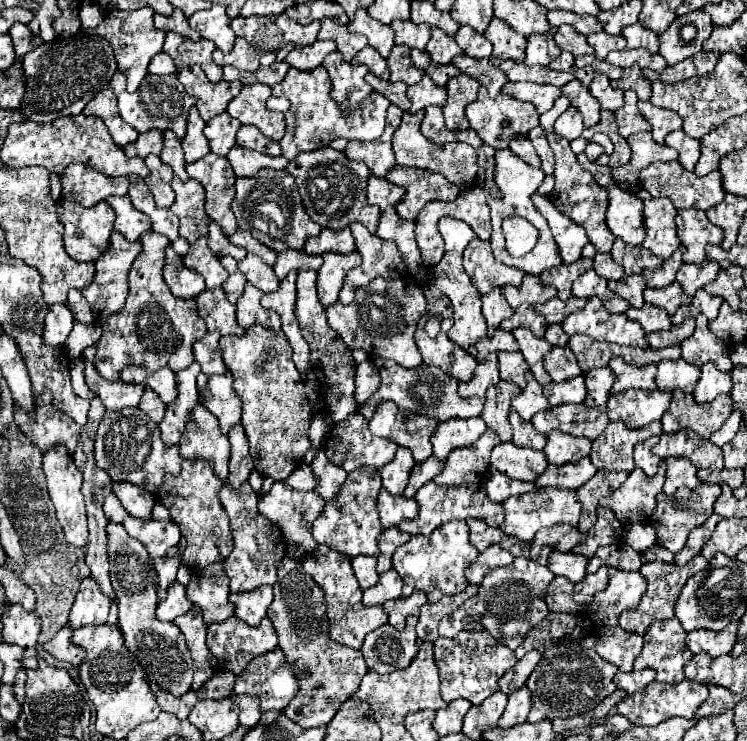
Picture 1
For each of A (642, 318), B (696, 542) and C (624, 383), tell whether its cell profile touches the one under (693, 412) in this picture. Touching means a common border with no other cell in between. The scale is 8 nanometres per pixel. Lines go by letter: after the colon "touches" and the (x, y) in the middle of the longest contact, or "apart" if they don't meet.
A: apart
B: apart
C: apart

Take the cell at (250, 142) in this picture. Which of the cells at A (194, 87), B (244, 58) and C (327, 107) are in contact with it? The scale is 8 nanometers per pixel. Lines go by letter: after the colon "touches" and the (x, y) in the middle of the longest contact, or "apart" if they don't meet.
A: apart
B: apart
C: touches (280, 147)

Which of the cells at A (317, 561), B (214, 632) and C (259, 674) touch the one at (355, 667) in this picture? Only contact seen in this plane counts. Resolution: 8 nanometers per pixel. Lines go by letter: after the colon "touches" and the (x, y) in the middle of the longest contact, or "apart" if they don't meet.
A: touches (326, 608)
B: touches (273, 629)
C: touches (294, 672)

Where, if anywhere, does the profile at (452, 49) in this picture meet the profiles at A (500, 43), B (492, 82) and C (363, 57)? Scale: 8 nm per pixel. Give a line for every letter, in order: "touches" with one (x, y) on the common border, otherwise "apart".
A: apart
B: touches (457, 55)
C: apart

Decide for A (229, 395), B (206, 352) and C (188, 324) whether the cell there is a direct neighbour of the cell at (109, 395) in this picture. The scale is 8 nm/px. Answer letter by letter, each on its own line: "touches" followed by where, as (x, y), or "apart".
A: apart
B: apart
C: touches (101, 375)

